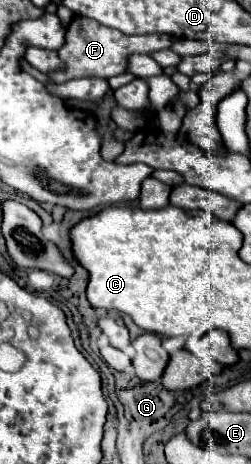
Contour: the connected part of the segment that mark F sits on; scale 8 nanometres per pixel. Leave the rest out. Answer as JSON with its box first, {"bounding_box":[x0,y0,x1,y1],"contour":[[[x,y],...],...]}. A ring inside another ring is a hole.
{"bounding_box":[47,17,177,83],"contour":[[[73,17],[73,21],[67,25],[65,43],[57,51],[61,63],[65,63],[65,71],[53,71],[53,75],[47,75],[53,83],[67,83],[71,79],[83,79],[83,77],[101,77],[109,79],[113,75],[125,73],[125,67],[129,63],[129,55],[151,55],[153,51],[169,49],[177,41],[171,35],[125,35],[117,29],[109,29],[93,19],[87,17]]]}

